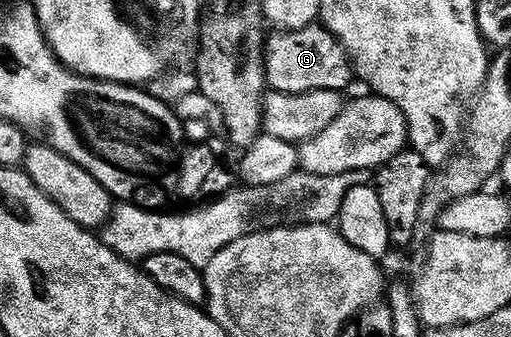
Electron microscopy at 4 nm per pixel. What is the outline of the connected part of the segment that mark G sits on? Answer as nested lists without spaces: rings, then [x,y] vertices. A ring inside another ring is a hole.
[[[314,24],[302,30],[283,30],[268,35],[265,44],[265,81],[270,91],[278,94],[309,92],[345,92],[355,82],[349,53],[324,25]]]

